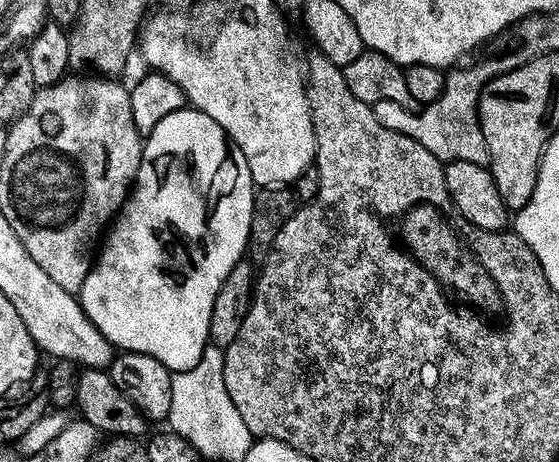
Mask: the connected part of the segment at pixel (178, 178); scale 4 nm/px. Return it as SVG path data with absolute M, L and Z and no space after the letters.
M184 106L181 110L161 118L161 122L157 122L157 126L144 139L139 169L125 201L127 216L119 214L114 217L113 223L110 225L110 228L112 227L111 233L109 233L109 228L106 233L106 236L108 235L107 241L105 241L105 236L101 247L98 249L97 259L92 263L91 273L85 278L82 289L77 296L85 314L92 320L93 326L116 349L124 352L149 354L153 358L157 358L157 362L164 364L173 374L187 371L196 366L197 362L201 361L204 348L209 344L209 318L213 314L213 302L217 298L217 290L221 290L221 282L225 282L229 270L233 270L233 266L240 263L248 251L247 239L249 238L249 226L251 225L256 191L257 186L251 180L249 166L245 162L245 154L241 154L241 150L236 148L230 138L227 137L226 130L217 126L217 122L213 122L213 118L209 118L209 114L198 112L197 109L190 106Z

